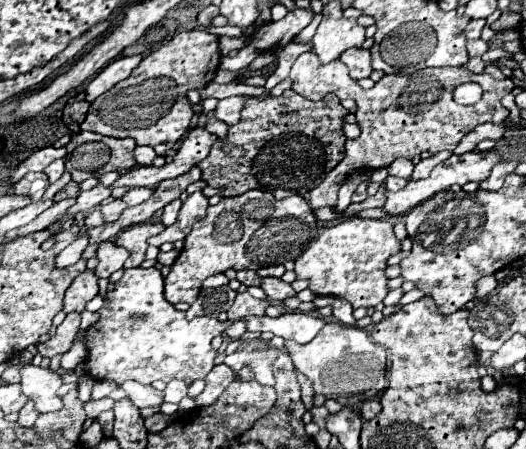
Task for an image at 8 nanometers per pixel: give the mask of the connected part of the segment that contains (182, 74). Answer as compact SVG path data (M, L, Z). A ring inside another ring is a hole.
M201 29L177 33L167 45L149 53L129 75L129 79L117 83L117 87L101 95L89 107L81 129L117 139L131 137L137 145L149 145L157 155L163 155L189 131L193 105L189 103L185 91L203 89L209 85L219 69L219 61L221 53L217 49L217 35Z

